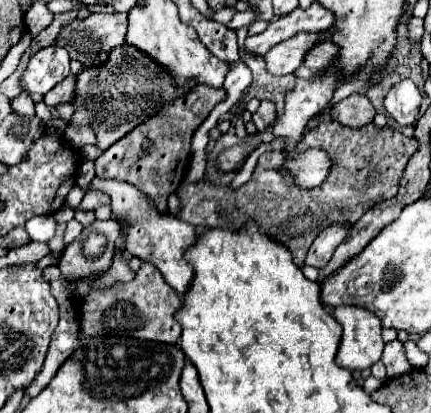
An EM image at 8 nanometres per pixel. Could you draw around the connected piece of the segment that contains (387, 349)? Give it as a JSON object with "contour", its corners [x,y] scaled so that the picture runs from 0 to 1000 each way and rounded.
{"contour":[[[928,823],[900,828],[891,838],[891,857],[886,857],[886,877],[896,886],[896,910],[914,915],[914,910],[933,910],[937,901],[951,901],[956,886],[942,872],[942,852],[937,852],[937,833]]]}

